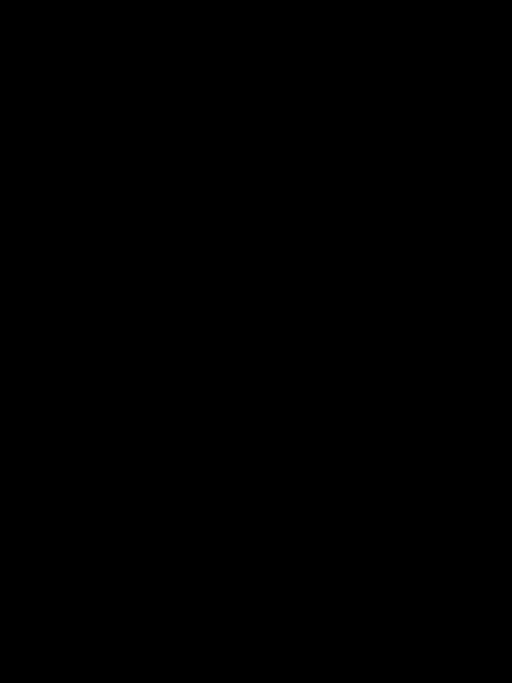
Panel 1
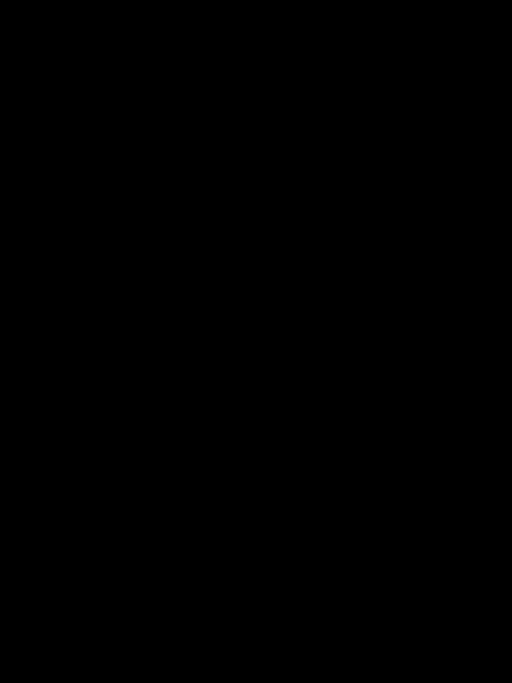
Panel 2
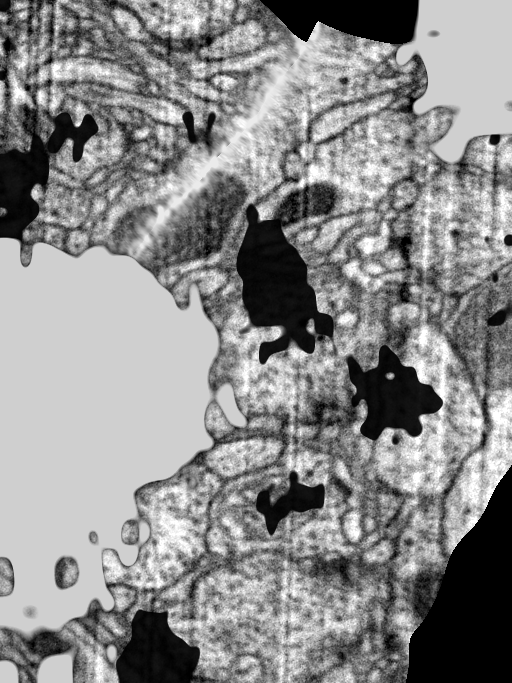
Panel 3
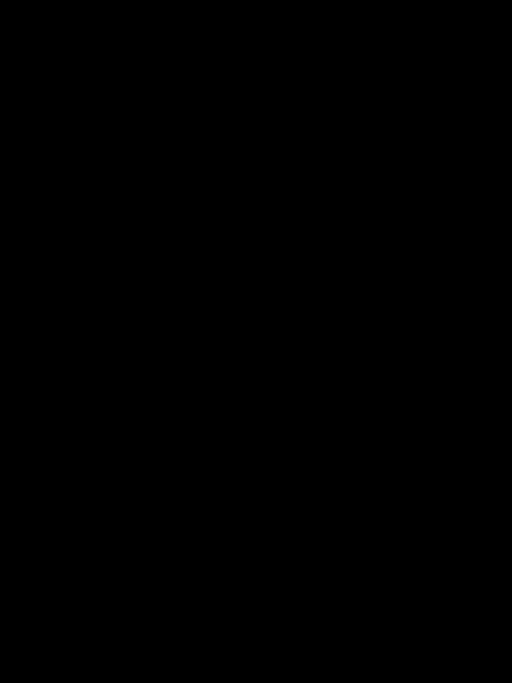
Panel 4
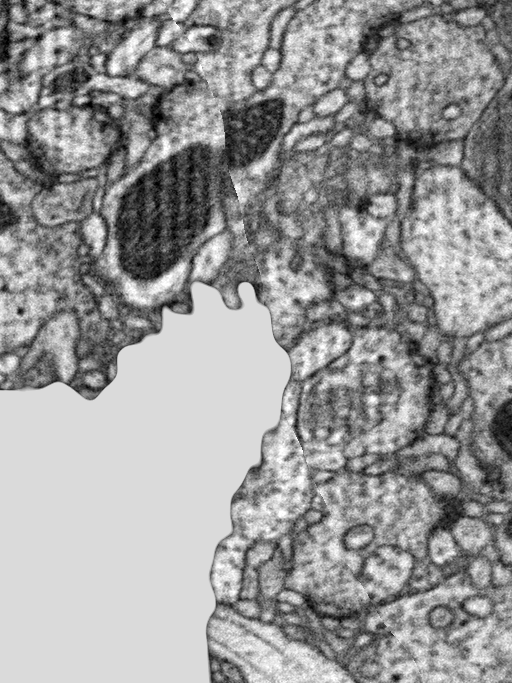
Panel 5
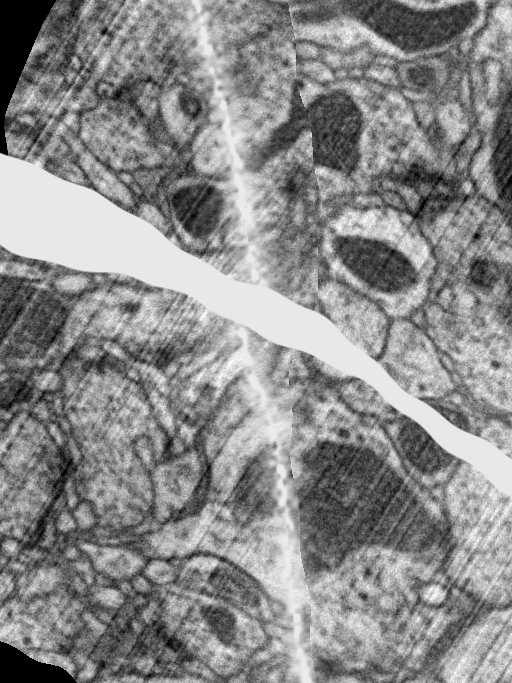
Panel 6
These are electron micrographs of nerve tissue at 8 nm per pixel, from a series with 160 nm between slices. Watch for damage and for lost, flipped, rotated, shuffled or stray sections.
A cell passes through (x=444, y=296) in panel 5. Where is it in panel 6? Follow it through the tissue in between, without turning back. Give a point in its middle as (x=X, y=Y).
(x=498, y=509)

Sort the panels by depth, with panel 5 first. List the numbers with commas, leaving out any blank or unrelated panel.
5, 3, 6

